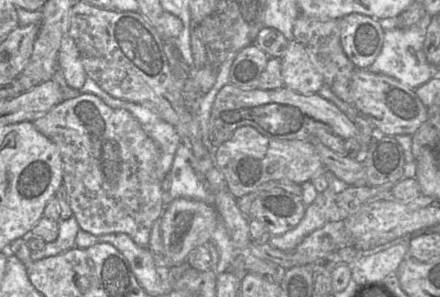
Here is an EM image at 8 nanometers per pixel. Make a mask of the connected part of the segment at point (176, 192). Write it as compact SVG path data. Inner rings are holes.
M181 142L162 189L167 193L167 205L177 198L202 201L214 206L214 196L199 178L190 163L191 151Z

